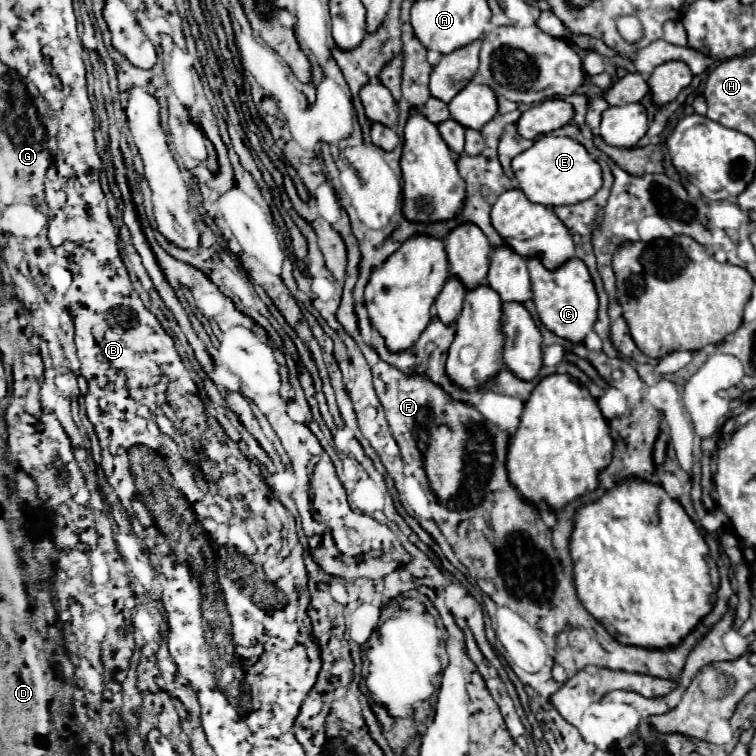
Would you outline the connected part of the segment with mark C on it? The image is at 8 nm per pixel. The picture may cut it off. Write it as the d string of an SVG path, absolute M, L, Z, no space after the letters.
M534 254L528 258L528 270L532 280L532 300L542 324L560 338L582 342L592 330L598 312L598 294L584 262L580 262L580 258L570 258L556 270L548 270L542 264L542 256Z

